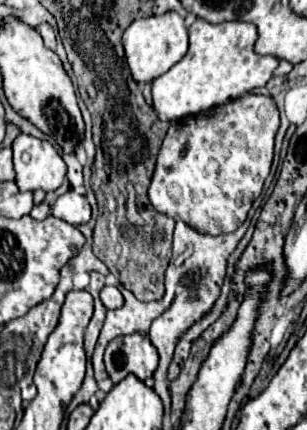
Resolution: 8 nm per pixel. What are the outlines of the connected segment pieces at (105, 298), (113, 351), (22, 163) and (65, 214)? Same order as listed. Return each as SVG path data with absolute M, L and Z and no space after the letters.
M104 286L102 292L100 292L100 300L102 304L108 308L108 310L114 310L114 308L120 308L122 306L122 294L116 286Z
M128 334L114 338L106 352L104 364L106 372L114 384L118 384L128 372L136 374L140 380L146 380L158 368L158 350L146 334Z
M18 134L12 144L16 184L24 190L56 190L66 178L66 164L56 148L40 138Z
M68 190L66 194L62 194L54 208L52 208L52 214L68 224L84 224L90 220L90 204L86 200L86 196L74 192L74 190Z

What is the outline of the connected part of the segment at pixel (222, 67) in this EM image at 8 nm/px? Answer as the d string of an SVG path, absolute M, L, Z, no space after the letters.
M196 18L196 22L188 28L188 34L190 48L186 56L152 82L154 110L162 120L180 120L204 112L212 106L236 100L244 92L264 86L278 66L278 58L260 56L254 52L258 28L250 22L232 20L210 24L202 18Z

